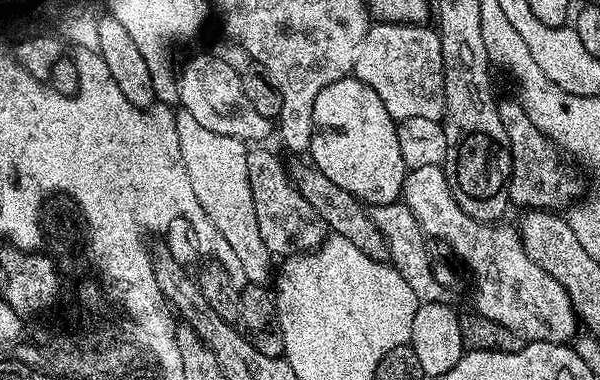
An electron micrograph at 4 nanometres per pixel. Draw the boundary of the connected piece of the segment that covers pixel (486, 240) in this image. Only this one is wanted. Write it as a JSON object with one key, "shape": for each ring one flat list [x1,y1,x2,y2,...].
{"shape":[[441,165,411,169,404,177,402,202,420,223,425,237,445,240,453,254,468,267,476,287,474,308,480,315,510,326,510,330,522,334,528,342,568,344,577,335,576,307,564,287,526,254,515,227,507,228,504,222,484,224,459,208]]}

